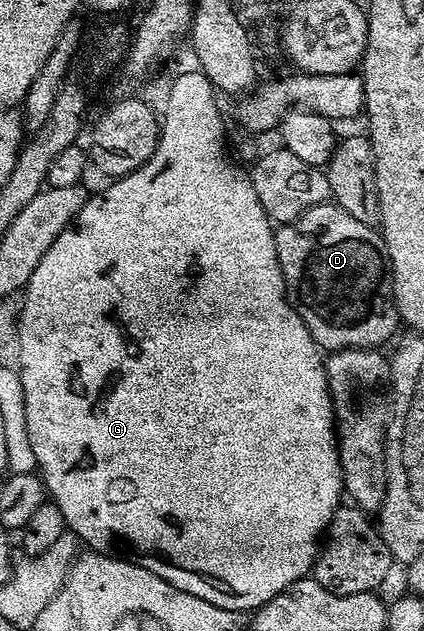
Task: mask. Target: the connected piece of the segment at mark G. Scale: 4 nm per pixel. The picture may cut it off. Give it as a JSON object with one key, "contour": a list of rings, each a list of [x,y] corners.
{"contour":[[[192,70],[183,72],[171,84],[167,92],[167,113],[161,116],[161,135],[155,152],[135,172],[127,176],[112,179],[104,190],[103,196],[88,195],[85,206],[75,216],[74,222],[45,250],[45,258],[37,262],[37,270],[29,278],[23,296],[23,309],[19,312],[19,364],[17,371],[21,378],[21,386],[25,390],[25,426],[29,430],[29,446],[33,446],[33,458],[38,475],[41,477],[46,495],[50,503],[56,504],[63,515],[63,523],[74,532],[80,541],[87,543],[92,552],[100,552],[106,556],[118,556],[120,560],[128,560],[153,574],[157,578],[165,578],[177,590],[185,590],[185,594],[193,594],[203,598],[213,606],[225,610],[233,610],[240,614],[254,613],[262,604],[268,604],[275,596],[288,591],[298,580],[304,579],[312,571],[317,555],[317,545],[324,535],[331,515],[340,507],[343,491],[343,471],[339,465],[339,442],[335,439],[335,411],[331,405],[331,391],[327,385],[327,369],[325,356],[315,339],[309,334],[305,322],[295,313],[287,298],[287,290],[283,287],[283,267],[279,265],[279,255],[275,249],[275,233],[273,221],[265,214],[261,202],[257,202],[257,190],[253,190],[253,182],[246,171],[243,172],[227,157],[223,149],[223,122],[219,108],[215,105],[216,89],[211,87],[209,78],[204,72]]]}

